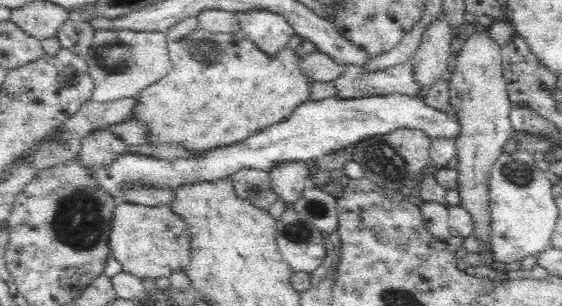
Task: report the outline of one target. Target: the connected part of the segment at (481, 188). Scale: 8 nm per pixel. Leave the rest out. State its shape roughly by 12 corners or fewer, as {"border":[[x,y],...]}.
{"border":[[470,34],[450,104],[461,205],[488,248],[487,171],[512,132],[501,45]]}

